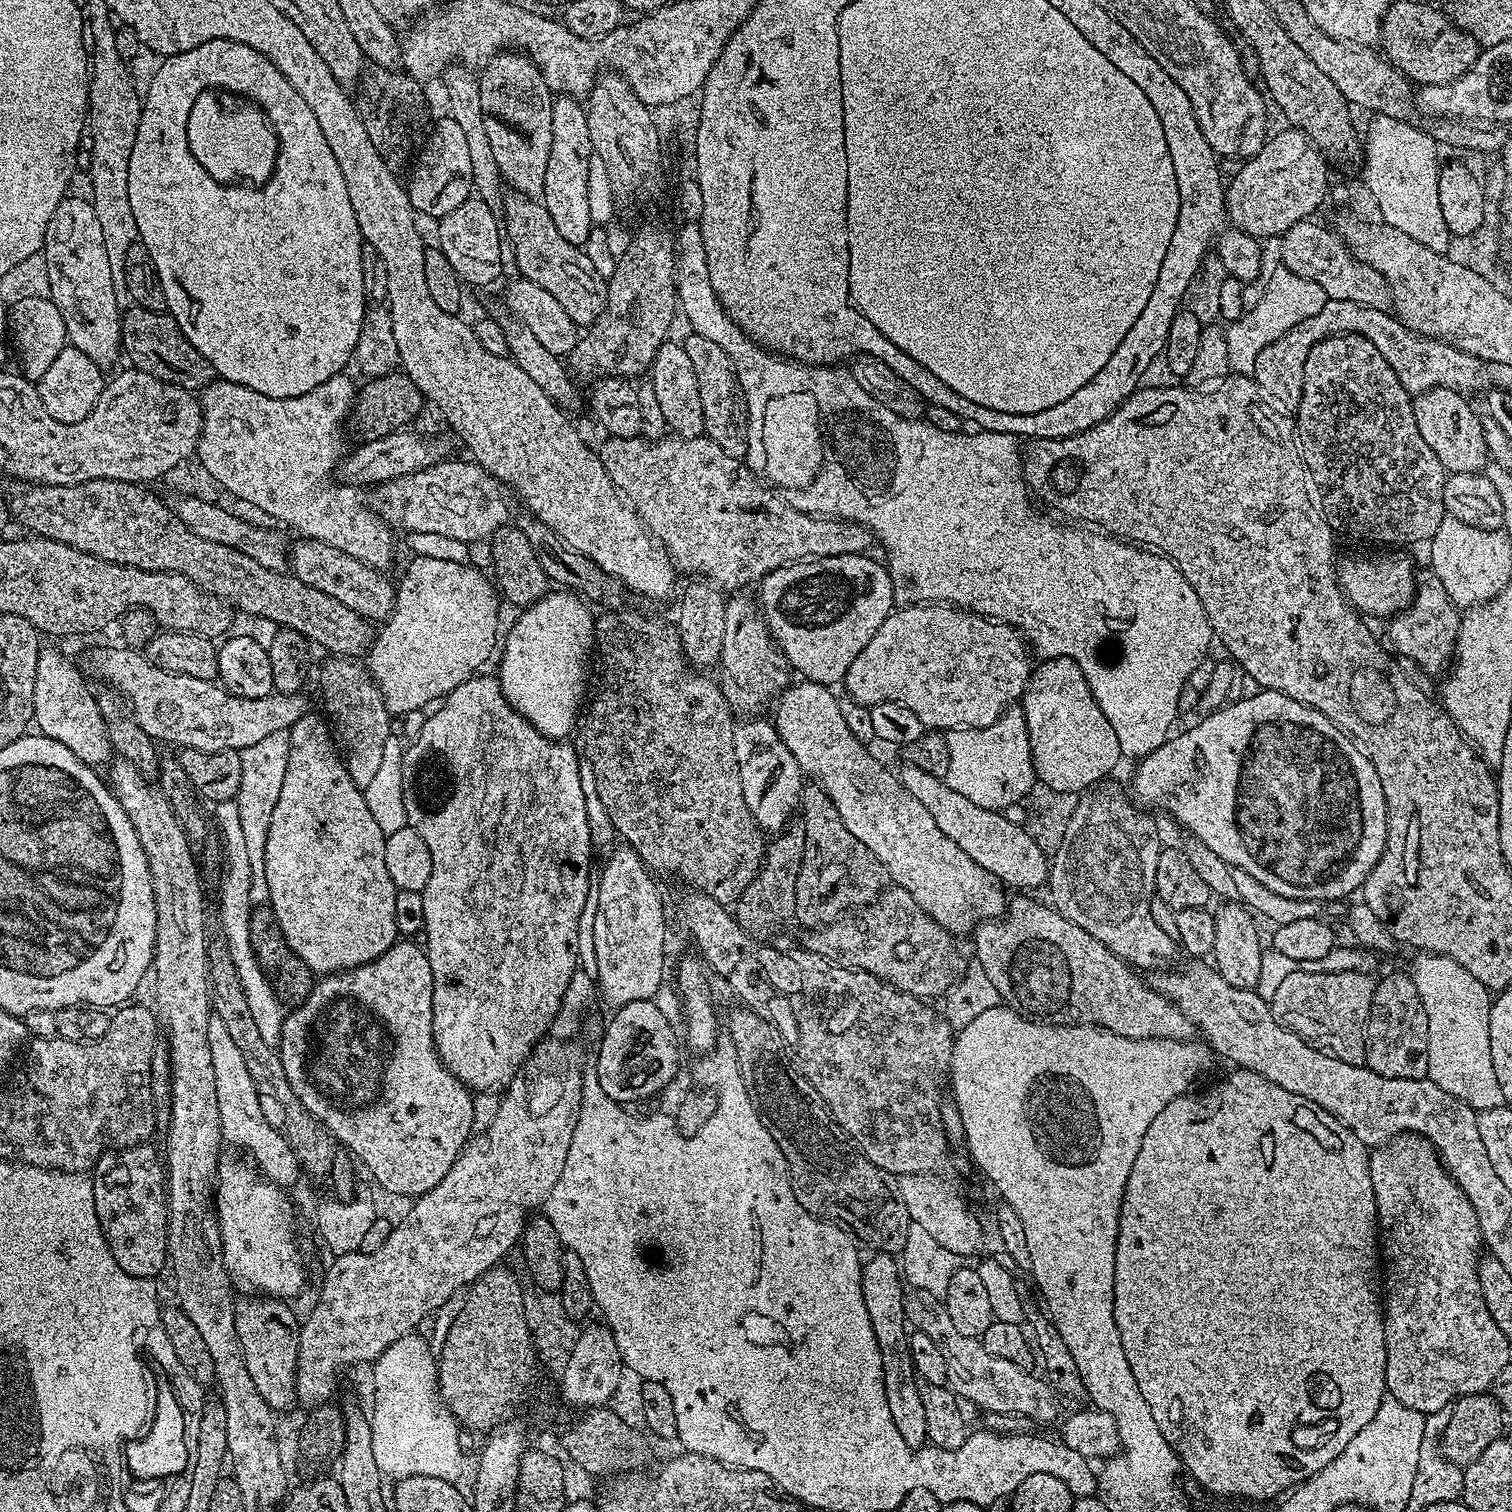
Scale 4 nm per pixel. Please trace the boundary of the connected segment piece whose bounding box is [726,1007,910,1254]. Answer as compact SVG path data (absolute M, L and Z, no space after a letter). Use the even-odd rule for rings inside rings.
M741 1007L739 1011L729 1018L728 1024L726 1020L726 1032L732 1037L732 1045L736 1048L738 1066L742 1070L744 1085L750 1094L752 1104L759 1112L766 1130L770 1130L774 1142L778 1142L786 1158L788 1181L792 1183L798 1202L811 1216L818 1216L821 1220L837 1224L839 1228L855 1237L861 1245L869 1244L872 1250L900 1254L906 1245L910 1221L906 1202L902 1202L899 1179L874 1166L874 1162L866 1159L863 1152L844 1141L844 1131L832 1119L831 1112L825 1108L824 1099L820 1097L818 1090L810 1086L810 1082L792 1063L787 1051L782 1047L776 1027L749 1008Z

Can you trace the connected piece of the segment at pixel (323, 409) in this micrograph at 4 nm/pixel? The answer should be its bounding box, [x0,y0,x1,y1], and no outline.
[194,374,396,570]

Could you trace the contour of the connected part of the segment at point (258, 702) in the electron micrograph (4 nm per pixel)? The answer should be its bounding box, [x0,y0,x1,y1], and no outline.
[92,646,306,752]

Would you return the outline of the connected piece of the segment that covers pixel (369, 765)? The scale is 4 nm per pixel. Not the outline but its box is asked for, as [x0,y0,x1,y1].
[320,656,392,790]

